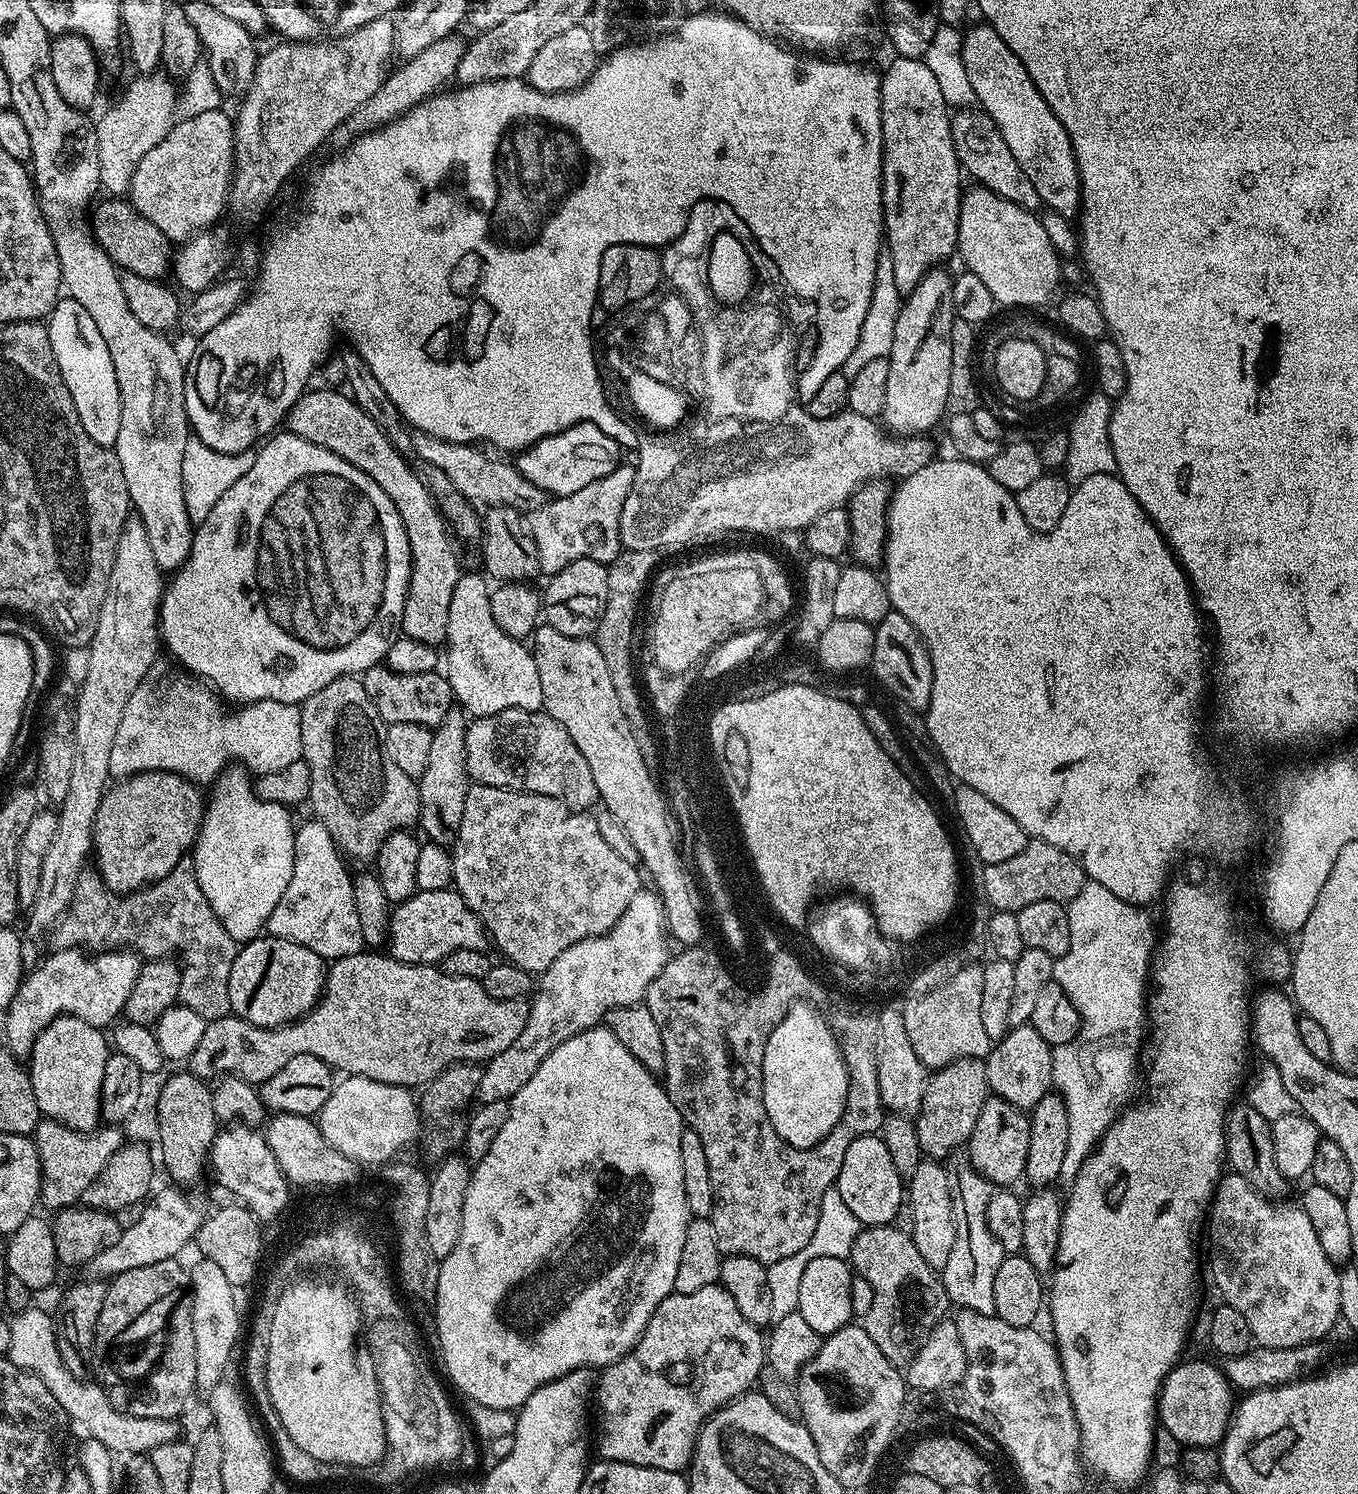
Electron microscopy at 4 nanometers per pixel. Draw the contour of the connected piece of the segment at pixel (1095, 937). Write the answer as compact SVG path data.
M1085 882L1067 909L1070 950L1053 963L1052 978L1074 1002L1083 1027L1069 1044L1053 1047L1052 1083L1063 1096L1070 1118L1070 1142L1060 1175L1074 1178L1132 1092L1136 1051L1146 1040L1146 985L1154 960L1154 936L1152 940L1147 911L1115 896L1102 884Z

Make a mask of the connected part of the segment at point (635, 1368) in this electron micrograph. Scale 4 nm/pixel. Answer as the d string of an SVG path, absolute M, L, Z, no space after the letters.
M719 1283L702 1286L702 1290L694 1290L694 1294L682 1294L673 1291L672 1295L666 1297L654 1310L646 1330L641 1334L640 1341L632 1347L632 1351L627 1352L616 1363L607 1365L599 1373L598 1387L594 1392L595 1403L597 1405L600 1403L601 1453L599 1455L603 1459L617 1460L623 1464L637 1464L638 1466L657 1468L667 1472L683 1473L692 1463L700 1433L706 1421L715 1416L725 1404L730 1404L733 1400L743 1396L748 1389L751 1389L757 1383L759 1372L766 1363L766 1340L762 1332L760 1336L760 1332L761 1329L757 1325L746 1322L746 1318L742 1318L742 1310L738 1310L734 1298L730 1298L730 1294L726 1294L726 1290L721 1288Z

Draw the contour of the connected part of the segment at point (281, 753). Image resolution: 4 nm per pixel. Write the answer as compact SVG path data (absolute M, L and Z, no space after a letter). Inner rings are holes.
M188 674L180 675L184 676L178 677L165 690L160 704L156 704L154 693L145 690L135 692L130 698L120 719L118 734L114 738L114 750L110 750L109 777L137 776L140 772L173 772L193 782L210 782L225 771L226 765L232 761L239 762L249 773L265 776L274 770L286 770L286 766L301 759L301 705L253 700L251 704L237 707L238 710L233 716L227 716L221 697L207 683Z

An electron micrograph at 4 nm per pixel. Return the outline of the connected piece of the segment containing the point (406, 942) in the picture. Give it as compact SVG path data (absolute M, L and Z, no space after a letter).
M451 887L429 892L417 891L406 902L395 905L391 909L388 922L387 951L396 960L407 964L439 965L450 950L459 948L487 949L490 937L486 925L476 913L466 906L460 893Z

